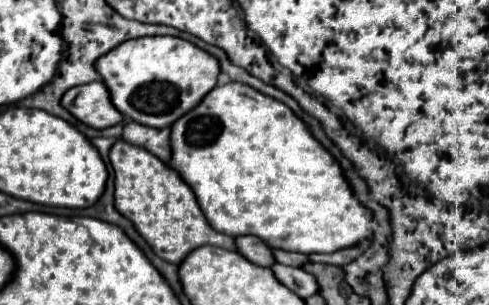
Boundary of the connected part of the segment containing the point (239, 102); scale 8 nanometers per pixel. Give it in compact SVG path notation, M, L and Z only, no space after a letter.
M227 83L227 85L217 85L195 109L191 109L189 113L185 113L175 125L171 125L171 151L173 157L169 161L169 167L173 167L175 171L179 171L179 175L185 179L185 183L193 189L193 193L197 195L199 207L205 213L205 217L209 219L209 223L231 237L239 237L239 235L255 235L259 239L263 239L267 245L271 245L273 249L283 249L283 251L295 251L295 253L335 253L339 249L347 249L353 247L357 243L361 243L364 239L371 239L373 231L375 231L375 219L373 219L373 211L369 211L367 207L363 207L355 195L355 191L351 189L349 181L343 175L341 165L335 161L335 157L309 133L309 127L295 117L295 113L281 101L267 97L259 91L255 91L249 85L243 83Z

